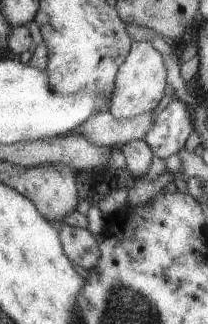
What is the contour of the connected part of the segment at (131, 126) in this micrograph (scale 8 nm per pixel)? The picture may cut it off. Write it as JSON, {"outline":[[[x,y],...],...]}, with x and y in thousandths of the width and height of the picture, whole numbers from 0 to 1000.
{"outline":[[[514,343],[457,349],[380,398],[341,398],[332,417],[389,410],[447,448],[591,448],[639,432],[688,432],[736,386],[736,349],[688,349],[611,370],[548,367]]]}

